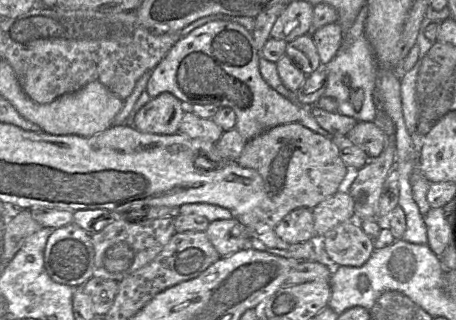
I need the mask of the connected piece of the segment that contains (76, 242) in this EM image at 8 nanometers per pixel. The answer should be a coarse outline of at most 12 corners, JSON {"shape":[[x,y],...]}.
{"shape":[[54,229],[44,265],[53,281],[82,287],[93,276],[91,234]]}

